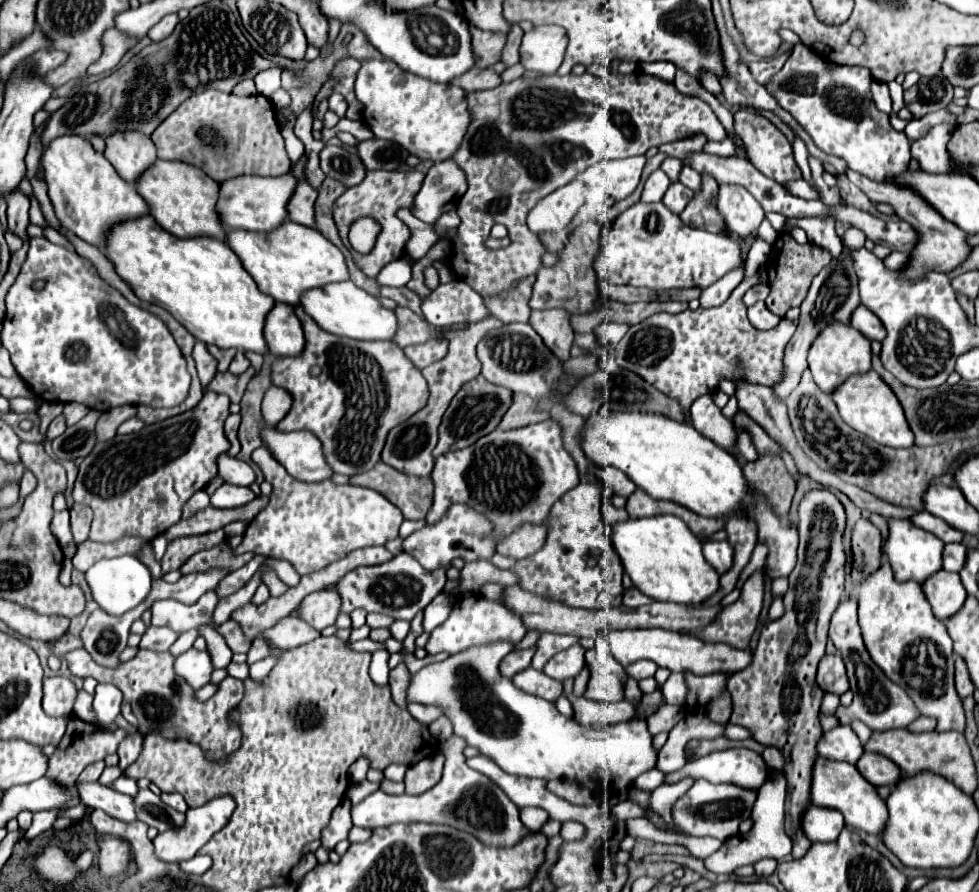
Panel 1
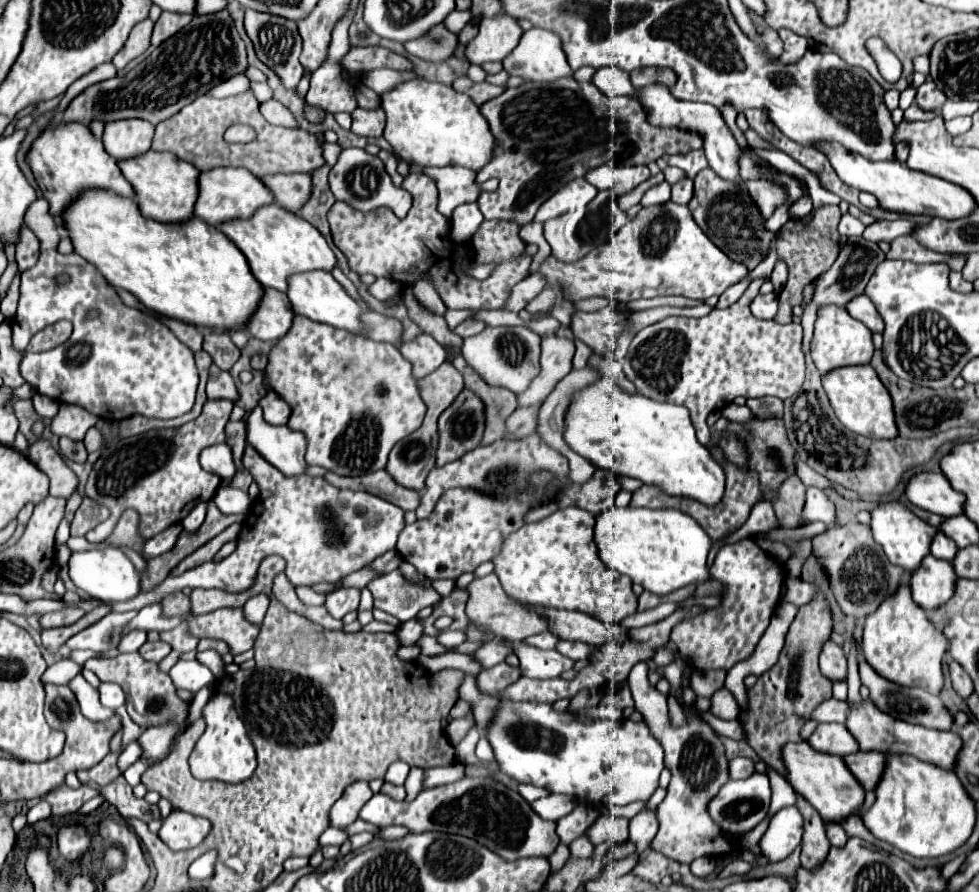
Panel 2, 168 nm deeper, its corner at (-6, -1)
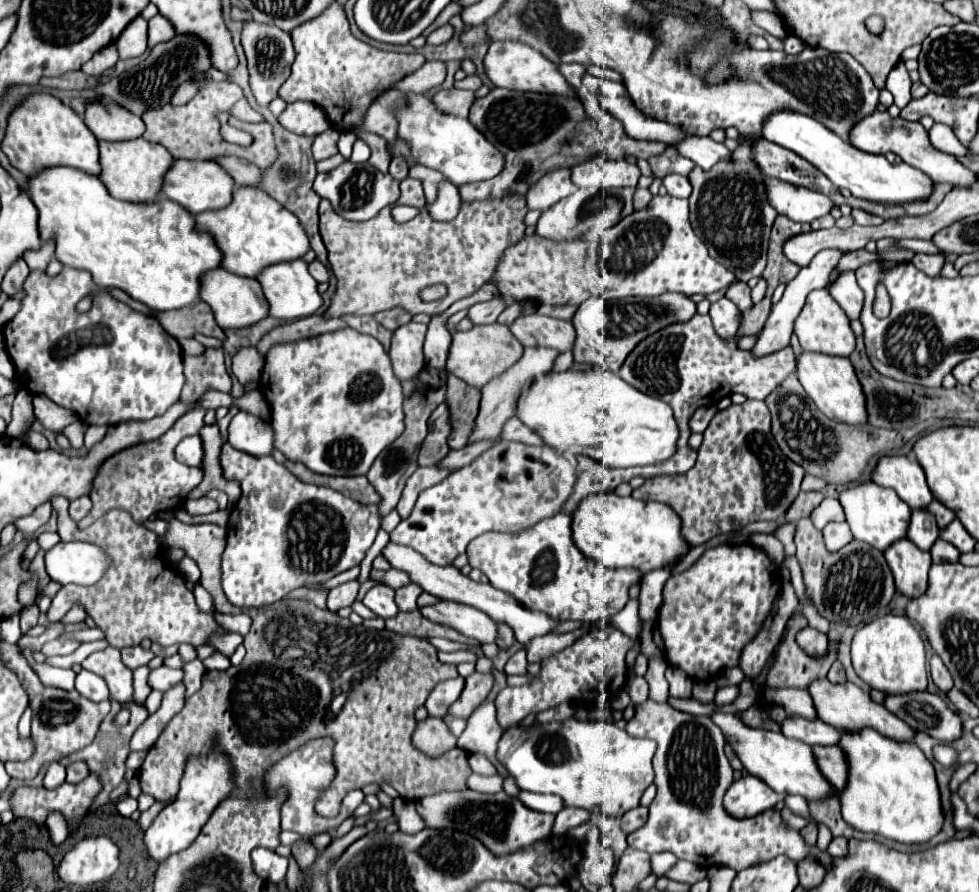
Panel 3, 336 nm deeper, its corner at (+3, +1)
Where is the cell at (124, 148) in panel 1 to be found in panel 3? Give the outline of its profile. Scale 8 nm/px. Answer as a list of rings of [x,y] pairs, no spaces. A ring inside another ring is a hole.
[[[107,99],[87,103],[85,123],[97,139],[107,141],[137,139],[145,131],[145,123],[141,117],[125,111],[123,107],[117,107],[117,103],[109,103]]]

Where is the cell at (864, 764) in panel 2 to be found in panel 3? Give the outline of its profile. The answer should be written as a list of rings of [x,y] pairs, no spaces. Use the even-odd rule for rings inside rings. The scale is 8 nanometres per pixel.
[[[817,745],[813,747],[813,755],[817,755],[817,767],[821,767],[821,773],[833,783],[833,787],[841,789],[847,783],[847,759],[839,747],[825,747]]]

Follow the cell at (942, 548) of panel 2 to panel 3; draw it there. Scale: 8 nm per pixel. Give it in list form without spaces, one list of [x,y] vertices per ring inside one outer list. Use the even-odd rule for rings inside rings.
[[[927,509],[911,511],[907,539],[911,539],[919,549],[929,551],[931,545],[937,541],[937,537],[939,537],[939,529],[933,515]]]

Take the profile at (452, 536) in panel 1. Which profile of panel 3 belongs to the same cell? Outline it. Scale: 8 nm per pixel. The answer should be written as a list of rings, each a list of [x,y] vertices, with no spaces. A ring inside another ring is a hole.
[[[499,441],[463,469],[447,475],[445,481],[425,489],[419,495],[411,515],[403,519],[391,533],[391,541],[413,547],[433,565],[451,565],[457,555],[465,553],[469,541],[481,533],[487,531],[517,533],[523,531],[525,527],[533,527],[533,523],[539,523],[549,515],[561,513],[565,499],[569,499],[569,495],[573,493],[573,483],[577,483],[577,475],[579,471],[567,461],[563,453],[559,453],[553,447],[547,445],[533,447],[515,441]]]

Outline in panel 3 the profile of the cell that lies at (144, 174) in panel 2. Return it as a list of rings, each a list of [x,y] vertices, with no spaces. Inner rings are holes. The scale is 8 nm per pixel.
[[[141,137],[141,139],[121,141],[121,143],[99,141],[99,163],[101,163],[99,179],[103,181],[103,185],[111,191],[115,199],[147,203],[157,199],[161,183],[163,183],[163,175],[171,167],[173,157],[165,147],[157,143],[149,143]]]

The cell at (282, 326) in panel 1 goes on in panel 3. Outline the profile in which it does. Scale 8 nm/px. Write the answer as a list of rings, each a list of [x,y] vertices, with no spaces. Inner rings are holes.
[[[225,269],[217,271],[205,271],[201,277],[201,301],[209,303],[215,315],[215,321],[221,329],[235,329],[235,327],[249,327],[263,317],[267,317],[267,301],[263,297],[261,285],[255,279],[245,279],[239,275],[233,275]]]

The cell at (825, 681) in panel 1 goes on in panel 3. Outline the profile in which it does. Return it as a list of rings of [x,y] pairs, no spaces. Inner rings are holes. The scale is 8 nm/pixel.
[[[805,627],[797,633],[797,643],[799,647],[811,655],[811,657],[823,657],[827,655],[827,647],[829,647],[829,639],[827,635],[823,635],[821,631],[813,629],[813,627]]]

